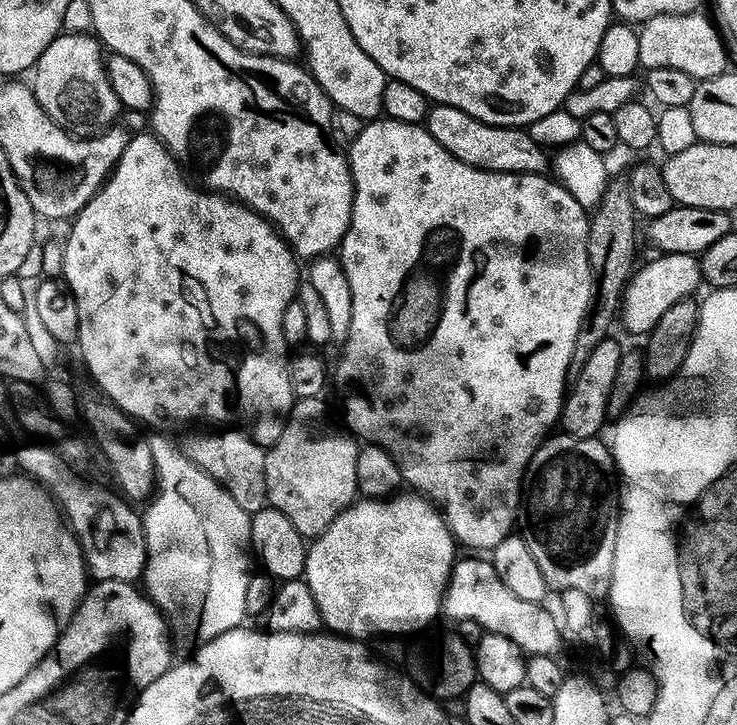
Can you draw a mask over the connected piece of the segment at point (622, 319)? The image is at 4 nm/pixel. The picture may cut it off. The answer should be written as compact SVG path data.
M666 252L653 255L649 264L641 263L632 273L628 287L624 290L624 299L618 313L619 323L634 335L643 337L652 331L652 327L674 306L674 302L687 299L693 295L696 287L701 287L700 262L696 256L690 254L674 254Z

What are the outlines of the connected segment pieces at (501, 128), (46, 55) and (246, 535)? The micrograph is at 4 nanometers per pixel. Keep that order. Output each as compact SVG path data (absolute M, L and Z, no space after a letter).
M436 104L429 107L426 127L429 134L442 146L450 150L458 162L474 166L478 170L491 172L539 172L543 173L545 149L534 142L523 127L510 124L487 124L454 106Z
M68 32L55 36L50 46L42 50L35 68L31 69L31 76L30 87L34 98L54 123L58 123L58 118L54 117L58 116L58 108L62 106L90 108L94 114L100 114L105 126L111 125L115 116L122 112L118 94L114 94L114 86L110 86L108 81L105 53L95 35Z
M156 436L151 437L150 443L156 463L158 491L147 505L149 508L142 512L144 541L148 551L142 584L148 599L170 621L175 635L177 632L195 642L213 640L218 634L241 627L246 620L246 582L254 568L250 559L252 517L246 510L242 510L242 506L238 506L236 499L214 477L202 471L170 441Z

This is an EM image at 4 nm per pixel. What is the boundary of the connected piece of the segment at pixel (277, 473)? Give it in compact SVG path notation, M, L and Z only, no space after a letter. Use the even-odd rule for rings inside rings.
M319 396L302 398L292 405L288 413L288 421L284 424L282 434L278 434L278 442L264 454L264 469L266 470L266 490L268 504L282 510L290 522L294 522L294 530L298 530L306 538L320 536L342 514L349 504L357 499L356 479L354 470L358 463L358 444L343 427L335 428L328 417L328 408Z

